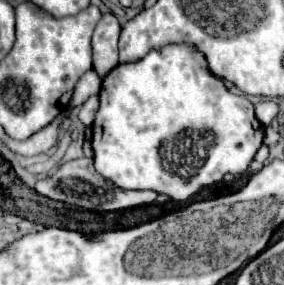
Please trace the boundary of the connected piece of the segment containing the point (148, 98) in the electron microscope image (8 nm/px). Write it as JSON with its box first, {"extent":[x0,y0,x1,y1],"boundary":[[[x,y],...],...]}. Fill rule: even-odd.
{"extent":[92,44,264,202],"boundary":[[[166,44],[162,48],[154,48],[150,50],[144,58],[140,58],[138,62],[130,62],[130,64],[118,64],[114,70],[110,70],[104,80],[102,80],[102,90],[100,90],[100,108],[96,112],[96,120],[92,124],[92,150],[94,150],[94,168],[98,174],[102,174],[106,180],[110,180],[114,186],[122,188],[122,190],[154,190],[158,194],[168,196],[174,202],[184,202],[190,196],[194,196],[198,190],[202,190],[204,186],[216,184],[224,178],[224,174],[244,174],[250,166],[250,162],[254,160],[254,154],[258,152],[258,148],[262,146],[262,138],[264,138],[264,128],[262,124],[256,120],[254,116],[254,104],[246,98],[246,96],[238,96],[232,94],[224,82],[214,76],[208,68],[208,62],[204,58],[204,54],[190,44]],[[162,154],[166,154],[168,158],[162,160]],[[164,162],[170,164],[170,168],[164,166]]]}

